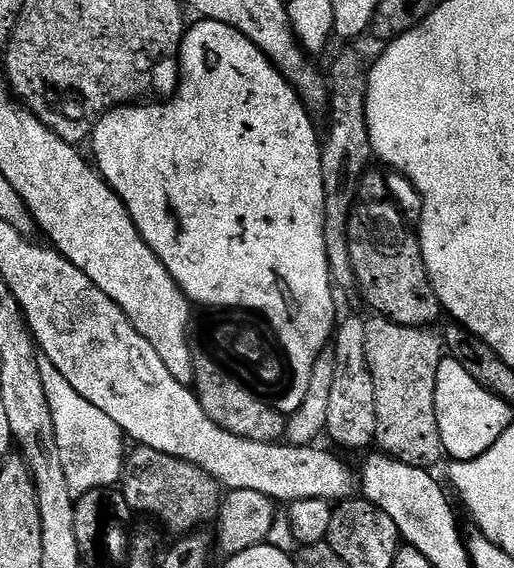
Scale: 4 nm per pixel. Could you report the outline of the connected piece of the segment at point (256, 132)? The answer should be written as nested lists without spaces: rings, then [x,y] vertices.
[[[203,18],[195,21],[197,24],[187,29],[184,40],[180,43],[180,83],[176,91],[171,93],[165,104],[148,104],[149,102],[133,102],[107,112],[91,134],[90,145],[96,155],[95,167],[104,181],[118,194],[118,198],[132,215],[133,222],[138,226],[142,238],[154,250],[154,254],[170,270],[174,282],[182,289],[185,296],[193,305],[209,304],[212,310],[227,310],[229,308],[247,308],[270,321],[282,346],[286,346],[286,354],[290,354],[292,364],[296,364],[292,372],[292,382],[288,392],[278,401],[281,412],[291,414],[302,406],[302,398],[306,398],[306,385],[310,382],[310,370],[314,370],[314,362],[318,362],[318,354],[329,347],[338,327],[336,316],[336,300],[332,297],[334,285],[328,269],[326,258],[326,238],[324,237],[324,187],[322,186],[322,162],[320,150],[321,137],[316,136],[316,128],[312,125],[310,115],[300,95],[272,63],[238,30],[226,26],[222,22],[214,22]]]

